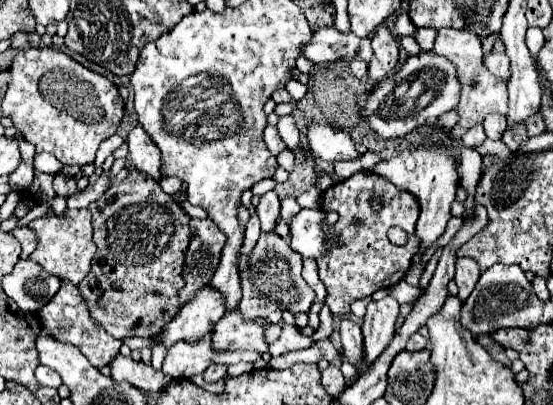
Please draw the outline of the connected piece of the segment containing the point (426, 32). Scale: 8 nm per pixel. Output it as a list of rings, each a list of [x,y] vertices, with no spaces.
[[[419,27],[413,37],[415,37],[415,41],[419,43],[419,47],[423,51],[429,51],[433,47],[433,41],[435,41],[435,29],[421,29]]]

